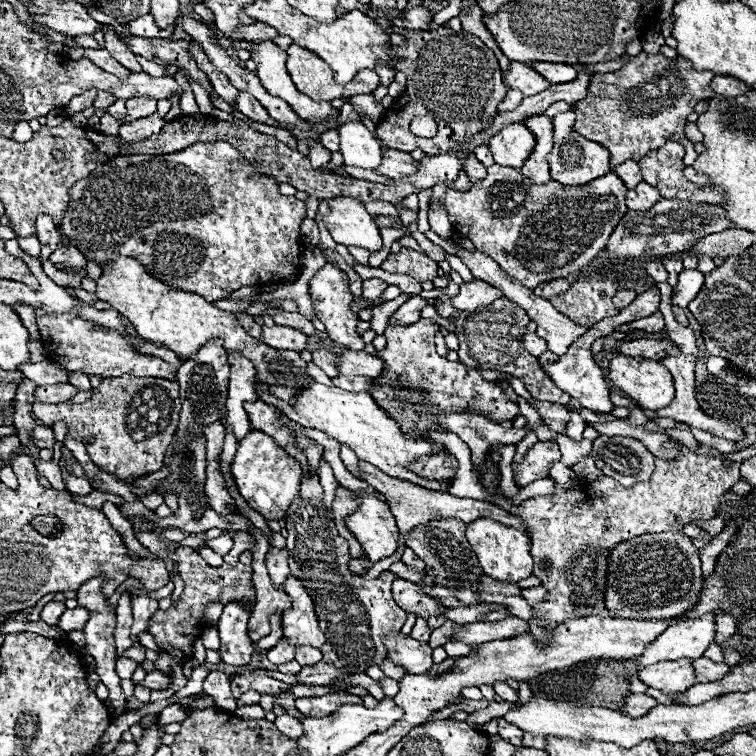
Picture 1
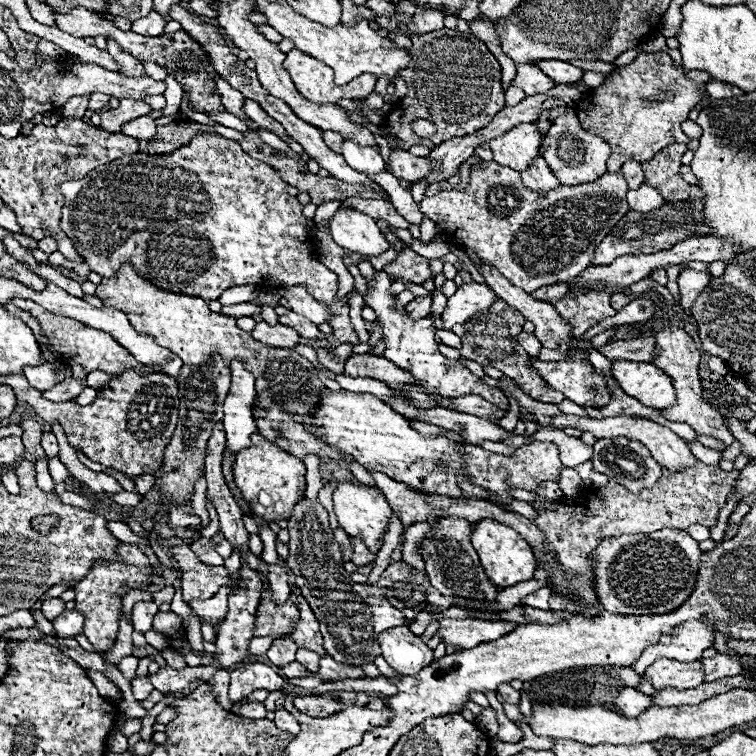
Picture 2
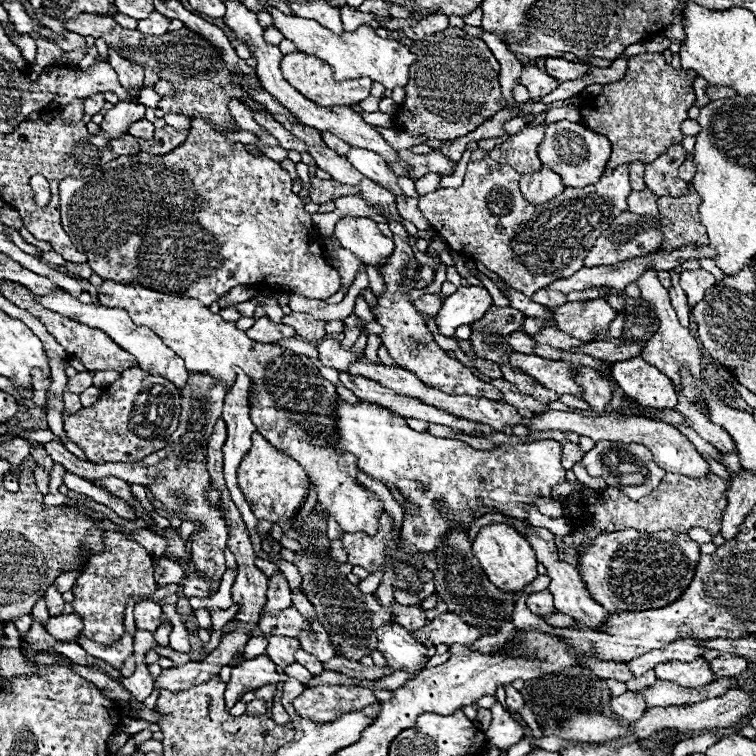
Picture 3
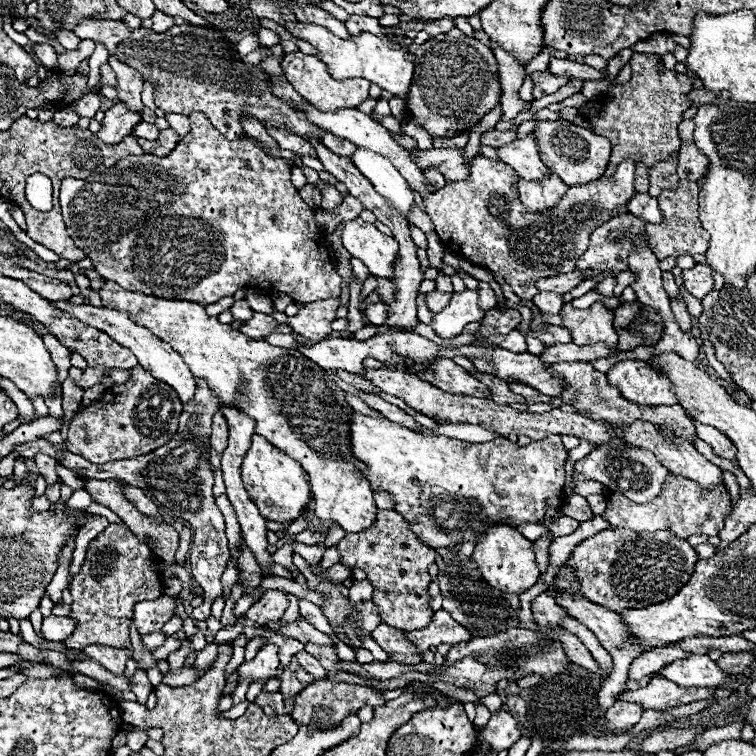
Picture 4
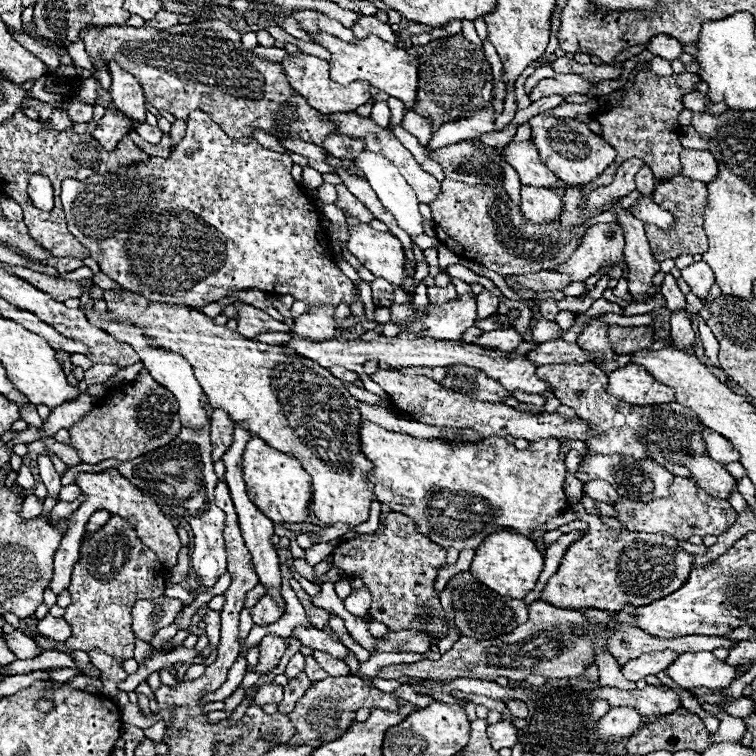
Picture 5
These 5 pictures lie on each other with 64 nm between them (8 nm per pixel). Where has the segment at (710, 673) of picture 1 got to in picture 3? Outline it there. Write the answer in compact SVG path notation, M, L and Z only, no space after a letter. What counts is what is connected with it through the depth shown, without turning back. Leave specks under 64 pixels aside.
M720 654L718 658L710 660L710 666L712 666L712 674L716 678L738 676L740 672L746 670L746 660L742 656L734 656L734 654Z

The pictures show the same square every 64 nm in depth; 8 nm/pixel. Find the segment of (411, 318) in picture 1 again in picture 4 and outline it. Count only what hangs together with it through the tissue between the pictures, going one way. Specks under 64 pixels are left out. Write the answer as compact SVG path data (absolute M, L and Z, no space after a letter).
M432 290L426 294L426 304L430 312L440 312L440 308L444 308L444 304L448 304L448 300L452 298L452 294L444 294L440 290Z

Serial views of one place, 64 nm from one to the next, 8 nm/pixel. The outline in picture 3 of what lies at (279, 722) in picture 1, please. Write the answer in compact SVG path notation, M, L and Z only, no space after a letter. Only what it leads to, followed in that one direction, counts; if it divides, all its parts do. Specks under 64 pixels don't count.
M274 700L274 708L272 708L272 720L274 720L276 724L286 724L286 726L292 726L288 712L284 710L284 706L282 706L278 700Z

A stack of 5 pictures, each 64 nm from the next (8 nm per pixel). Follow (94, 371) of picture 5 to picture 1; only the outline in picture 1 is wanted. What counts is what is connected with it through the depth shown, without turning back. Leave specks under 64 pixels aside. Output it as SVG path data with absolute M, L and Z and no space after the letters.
M54 384L54 386L38 386L34 392L36 402L42 404L62 404L76 394L76 388L70 384Z

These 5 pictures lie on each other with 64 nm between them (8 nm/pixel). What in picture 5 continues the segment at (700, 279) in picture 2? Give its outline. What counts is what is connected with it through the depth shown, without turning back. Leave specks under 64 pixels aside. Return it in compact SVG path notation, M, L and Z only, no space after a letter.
M704 260L694 262L692 266L682 270L682 278L686 280L686 284L690 286L690 290L698 296L698 298L706 298L712 284L714 284L714 272L708 268L708 264L704 264Z

